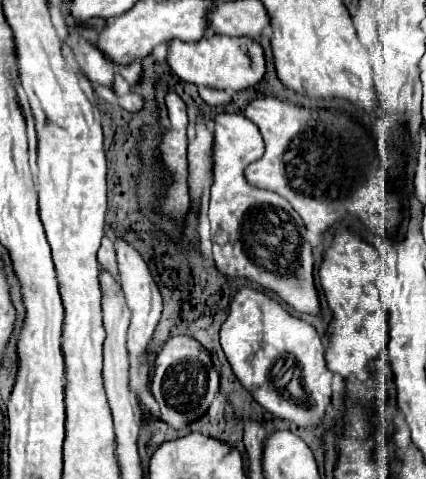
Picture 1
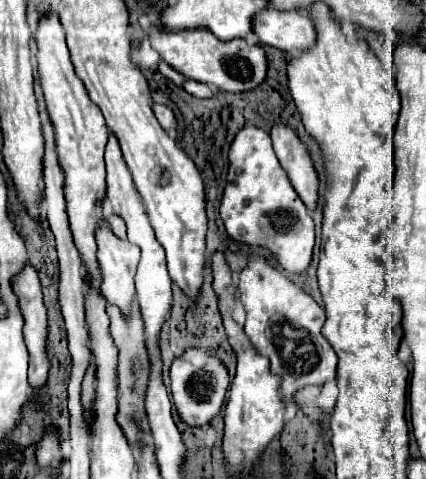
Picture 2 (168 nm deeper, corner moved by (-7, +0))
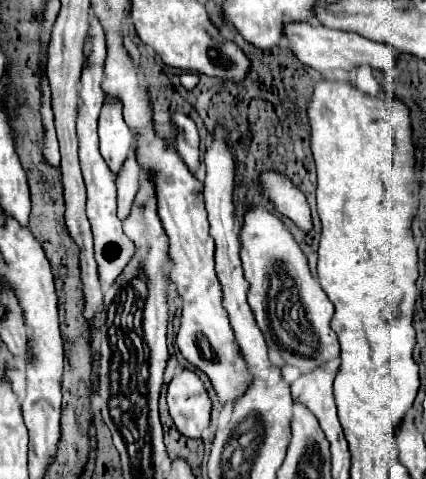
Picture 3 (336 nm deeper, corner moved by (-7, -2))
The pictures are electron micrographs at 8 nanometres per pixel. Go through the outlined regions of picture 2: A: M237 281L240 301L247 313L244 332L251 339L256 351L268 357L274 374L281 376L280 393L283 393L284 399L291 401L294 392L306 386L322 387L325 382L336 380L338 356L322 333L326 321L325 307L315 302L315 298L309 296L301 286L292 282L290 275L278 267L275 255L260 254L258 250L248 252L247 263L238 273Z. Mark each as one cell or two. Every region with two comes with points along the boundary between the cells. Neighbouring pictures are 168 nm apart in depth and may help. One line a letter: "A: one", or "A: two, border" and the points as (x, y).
A: one

